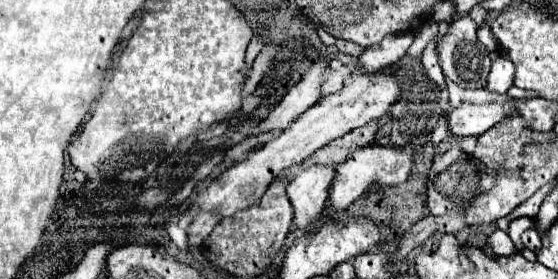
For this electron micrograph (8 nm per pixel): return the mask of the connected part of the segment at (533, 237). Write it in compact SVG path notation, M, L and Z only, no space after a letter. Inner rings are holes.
M531 228L534 230L526 230L521 239L524 243L525 248L528 248L532 251L537 251L541 248L541 238L538 232L535 230L536 228Z

